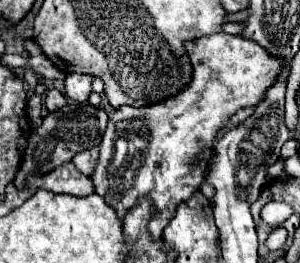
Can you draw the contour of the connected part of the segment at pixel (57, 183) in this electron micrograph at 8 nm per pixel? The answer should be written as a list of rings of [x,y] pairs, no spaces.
[[[72,162],[62,164],[60,168],[44,174],[44,176],[36,176],[36,174],[28,174],[24,188],[44,188],[44,190],[52,190],[56,194],[70,194],[70,196],[88,196],[94,192],[92,180],[88,176],[84,176]]]

